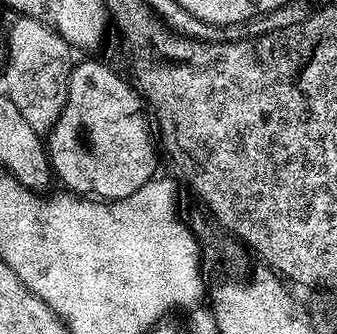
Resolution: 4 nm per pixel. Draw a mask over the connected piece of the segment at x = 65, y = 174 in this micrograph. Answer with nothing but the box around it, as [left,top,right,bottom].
[46,61,157,203]

